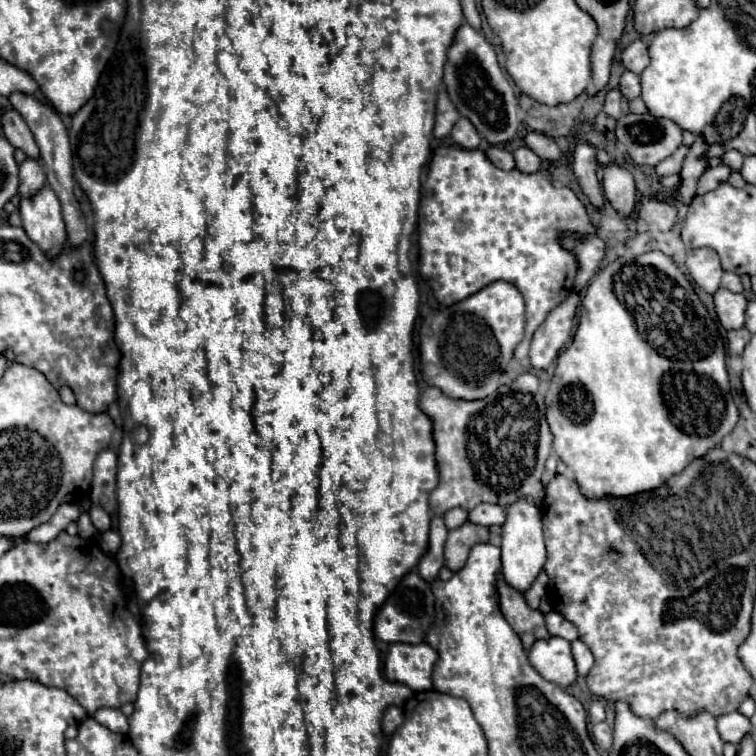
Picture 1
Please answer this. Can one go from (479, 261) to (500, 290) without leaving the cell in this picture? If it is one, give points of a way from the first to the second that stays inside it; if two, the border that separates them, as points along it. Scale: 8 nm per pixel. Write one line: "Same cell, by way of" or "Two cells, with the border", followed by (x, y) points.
Two cells, with the border (445, 307), (459, 303), (494, 281), (511, 283), (520, 291), (525, 301), (525, 335), (522, 341)

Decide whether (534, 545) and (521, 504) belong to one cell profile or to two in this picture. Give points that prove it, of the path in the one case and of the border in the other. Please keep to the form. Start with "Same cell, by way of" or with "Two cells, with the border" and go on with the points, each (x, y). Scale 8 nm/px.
Same cell, by way of (531, 520)

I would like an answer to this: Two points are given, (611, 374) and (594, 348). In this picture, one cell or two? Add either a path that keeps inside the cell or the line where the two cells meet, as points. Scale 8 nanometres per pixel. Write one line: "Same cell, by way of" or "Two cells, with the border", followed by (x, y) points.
Same cell, by way of (602, 361)

